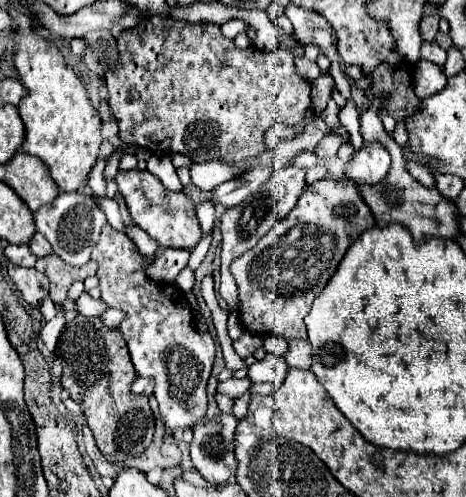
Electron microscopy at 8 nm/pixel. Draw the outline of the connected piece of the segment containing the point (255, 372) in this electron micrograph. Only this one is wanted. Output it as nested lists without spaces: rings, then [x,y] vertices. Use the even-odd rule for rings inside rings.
[[[266,355],[266,359],[256,361],[254,365],[248,367],[248,377],[252,383],[272,383],[274,387],[280,387],[286,379],[288,373],[288,365],[284,361],[284,357],[280,355]]]

